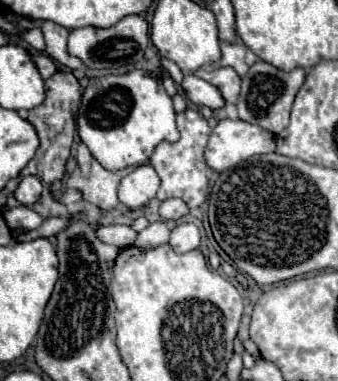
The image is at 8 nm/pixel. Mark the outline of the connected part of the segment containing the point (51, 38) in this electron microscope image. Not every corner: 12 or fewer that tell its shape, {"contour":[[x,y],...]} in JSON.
{"contour":[[45,22],[47,54],[71,70],[83,62],[67,52],[69,30]]}

